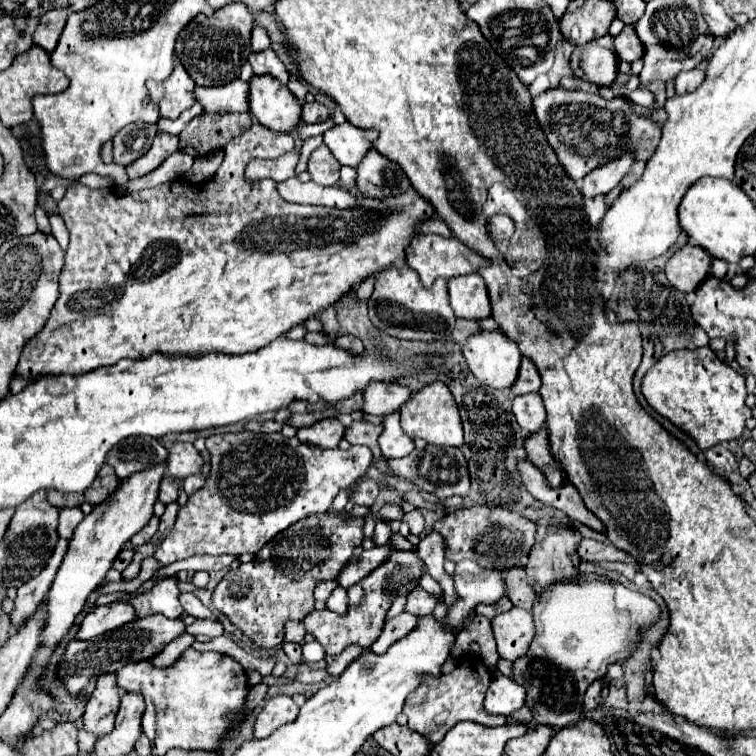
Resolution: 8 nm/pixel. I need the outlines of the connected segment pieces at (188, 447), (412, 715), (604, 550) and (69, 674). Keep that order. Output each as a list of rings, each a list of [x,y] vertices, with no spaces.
[[[173,442],[173,446],[169,448],[167,468],[169,468],[169,474],[175,478],[187,478],[191,474],[197,474],[203,464],[205,462],[201,454],[193,448],[193,444]]]
[[[467,654],[451,674],[443,674],[439,678],[427,676],[425,684],[417,688],[415,692],[411,692],[411,696],[407,696],[407,702],[403,706],[403,712],[409,718],[407,726],[427,736],[433,744],[439,744],[439,740],[443,740],[443,736],[457,722],[469,720],[469,722],[483,724],[483,726],[503,726],[507,722],[505,716],[487,714],[483,708],[483,698],[485,698],[489,682],[491,682],[491,672],[483,664],[483,660],[479,656]]]
[[[583,540],[577,552],[583,560],[589,560],[589,562],[603,562],[603,560],[625,562],[629,558],[627,552],[621,552],[611,542],[595,542],[595,540]]]
[[[153,614],[153,616],[137,618],[117,630],[111,630],[109,634],[95,636],[93,640],[71,640],[63,656],[63,662],[61,662],[61,670],[59,670],[61,680],[65,682],[69,692],[79,692],[81,688],[87,686],[91,678],[97,678],[107,672],[115,672],[123,668],[123,664],[157,656],[159,652],[163,652],[163,648],[169,642],[179,638],[183,632],[185,632],[185,624],[181,618],[169,620],[161,614]]]

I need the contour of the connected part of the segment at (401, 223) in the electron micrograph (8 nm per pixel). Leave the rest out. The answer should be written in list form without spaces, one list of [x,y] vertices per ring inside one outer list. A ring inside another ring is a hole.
[[[255,122],[247,132],[243,132],[241,136],[233,138],[227,142],[224,151],[223,164],[219,166],[219,170],[215,172],[215,176],[211,180],[207,180],[207,192],[205,188],[199,186],[189,186],[187,182],[183,182],[181,178],[173,180],[171,184],[161,184],[149,190],[141,190],[129,196],[117,196],[111,190],[89,190],[83,188],[81,184],[69,186],[67,194],[63,196],[63,200],[57,204],[59,206],[59,214],[61,218],[65,216],[65,226],[71,234],[71,242],[69,248],[65,252],[65,266],[61,270],[59,276],[59,300],[53,306],[51,318],[47,320],[45,328],[41,330],[41,334],[33,336],[33,340],[27,342],[21,360],[17,364],[15,374],[23,376],[23,378],[37,378],[37,376],[45,376],[45,374],[85,374],[91,372],[99,366],[111,366],[115,362],[119,362],[121,358],[145,358],[151,352],[159,350],[159,352],[167,352],[167,354],[205,354],[205,352],[223,352],[223,354],[243,354],[243,352],[255,352],[263,346],[267,346],[271,340],[283,336],[287,330],[291,330],[293,326],[303,324],[307,318],[315,316],[317,312],[323,312],[325,308],[333,306],[337,300],[341,300],[353,286],[357,286],[359,282],[363,282],[369,276],[375,276],[377,272],[393,266],[395,262],[405,260],[405,248],[407,244],[413,240],[413,236],[417,234],[417,226],[425,220],[431,220],[435,214],[435,208],[421,196],[415,194],[415,188],[409,188],[407,192],[399,194],[399,196],[389,196],[389,200],[369,200],[363,198],[359,200],[359,206],[355,210],[337,210],[337,208],[311,208],[311,206],[301,206],[301,204],[289,204],[285,200],[281,200],[281,196],[275,190],[275,180],[261,180],[261,182],[247,182],[245,178],[245,168],[251,162],[251,158],[279,158],[281,154],[287,154],[295,148],[295,140],[291,134],[277,134],[277,132],[269,132],[267,128],[263,128],[259,122]],[[183,190],[189,190],[191,194],[203,194],[207,200],[205,204],[213,204],[217,206],[217,210],[213,214],[209,214],[207,218],[201,218],[195,214],[191,214],[189,218],[185,218],[183,210],[185,210],[185,200],[183,204],[177,202],[183,196]],[[135,266],[149,266],[149,272],[145,272],[145,276],[137,276],[131,272],[131,268]]]

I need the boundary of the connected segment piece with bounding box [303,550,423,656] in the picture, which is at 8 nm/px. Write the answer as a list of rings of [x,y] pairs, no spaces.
[[[393,550],[391,558],[383,566],[379,566],[375,572],[371,572],[371,576],[363,578],[359,584],[353,584],[347,590],[349,612],[345,616],[333,614],[329,610],[313,610],[303,620],[307,632],[315,634],[315,640],[325,648],[325,654],[329,654],[329,656],[337,656],[351,644],[357,644],[357,646],[369,650],[369,646],[379,638],[379,634],[385,626],[385,618],[387,618],[387,612],[389,612],[395,596],[411,592],[413,586],[417,586],[421,570],[423,570],[423,562],[417,556],[417,552]]]

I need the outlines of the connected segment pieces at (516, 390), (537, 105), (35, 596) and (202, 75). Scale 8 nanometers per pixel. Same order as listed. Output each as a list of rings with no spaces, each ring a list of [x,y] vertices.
[[[523,358],[521,368],[519,368],[519,378],[513,384],[511,392],[515,396],[529,394],[529,392],[539,392],[539,386],[541,386],[541,380],[539,380],[539,372],[537,372],[535,364],[529,358]]]
[[[549,88],[533,96],[533,114],[559,156],[561,168],[573,182],[579,182],[591,170],[619,158],[625,150],[631,152],[635,160],[649,160],[661,138],[661,126],[653,122],[651,116],[637,114],[633,104],[623,96],[603,100],[597,94]]]
[[[59,540],[55,546],[53,556],[49,558],[47,566],[41,570],[39,576],[31,578],[27,584],[23,584],[21,588],[17,588],[17,598],[15,598],[15,608],[11,612],[11,630],[9,630],[9,638],[15,636],[15,632],[19,632],[19,628],[27,622],[27,618],[31,618],[37,610],[37,606],[45,600],[49,586],[55,578],[55,572],[67,552],[69,540]]]
[[[227,4],[219,8],[213,16],[205,18],[199,14],[193,18],[179,34],[175,44],[175,54],[185,66],[187,74],[197,86],[223,86],[239,78],[241,66],[251,54],[251,28],[253,14],[245,4]]]

